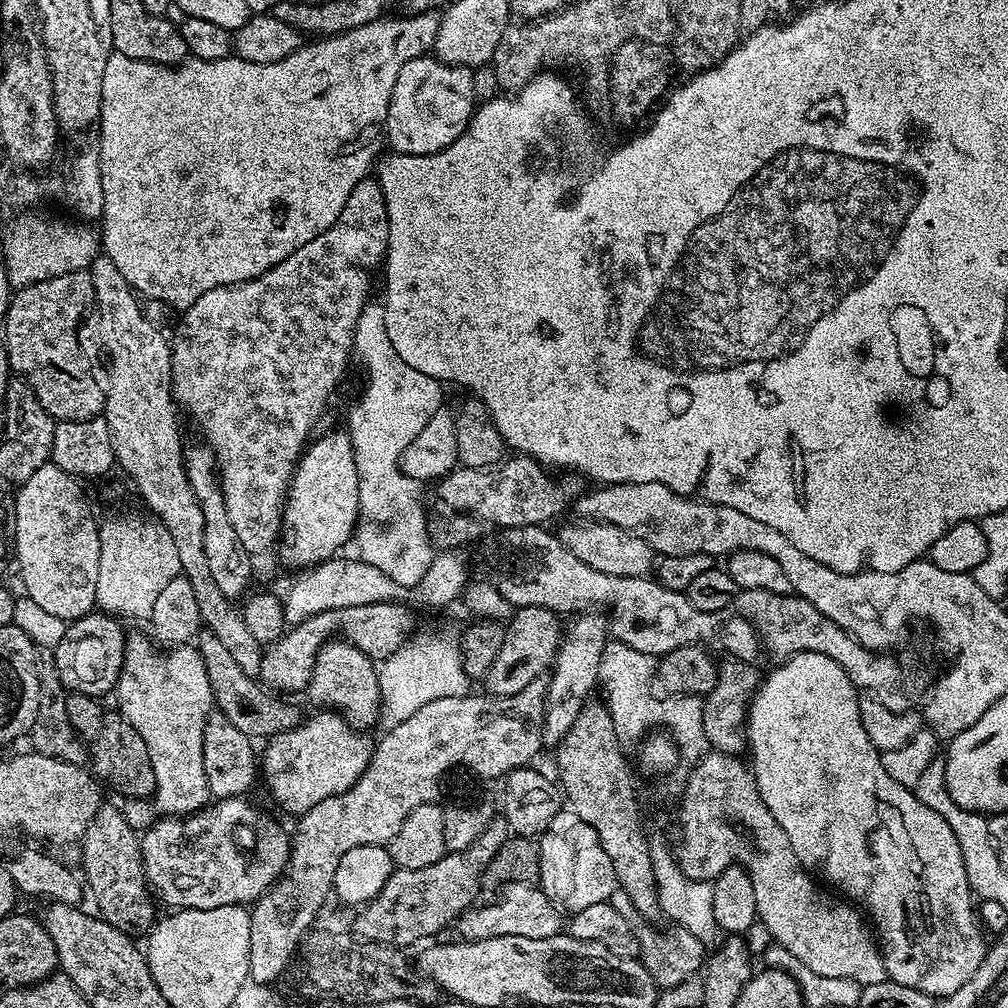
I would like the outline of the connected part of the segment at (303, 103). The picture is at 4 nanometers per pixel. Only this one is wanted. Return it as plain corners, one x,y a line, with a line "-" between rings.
435,11
403,14
397,20
381,18
366,26
344,32
340,36
330,36
305,43
297,52
282,58
282,62
255,64
241,60
233,54
225,60
206,62
195,58
185,59
183,64
169,66
152,64
149,60
126,58
118,51
106,62
106,74
102,74
102,94
100,95
100,177
102,178
102,202
104,211
103,251
122,270
122,278
141,297
165,300
177,310
183,310
202,294
215,288
229,289
245,284
262,273
268,272
286,257
294,254
318,234
332,227
332,223
342,214
350,190
369,175
368,167
377,163
380,152
382,129
388,122
388,107
394,94
394,82
398,82
398,70
414,58
425,55
435,45
440,16

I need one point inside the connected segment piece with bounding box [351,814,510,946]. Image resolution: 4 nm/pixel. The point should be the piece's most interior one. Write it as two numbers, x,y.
414,904

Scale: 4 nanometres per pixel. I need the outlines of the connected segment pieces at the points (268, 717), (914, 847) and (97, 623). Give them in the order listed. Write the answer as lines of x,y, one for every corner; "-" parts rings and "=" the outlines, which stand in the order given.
208,634
203,637
201,643
199,642
198,649
205,662
206,675
210,680
215,707
223,716
230,718
230,722
234,722
234,726
238,726
242,734
253,738
259,738
259,736
271,738
300,725
302,715
300,716
299,706
267,696
263,692
265,689
253,677
247,676
242,667
234,662
224,643
214,642
214,636
=
800,652
796,656
787,657
781,664
784,664
781,668
776,668
769,676
767,673
763,677
751,704
748,705
746,717
746,748
749,753
752,751
750,771
756,777
756,788
760,792
766,810
774,814
774,822
782,826
786,838
790,838
790,846
794,854
809,873
817,877
825,876
834,887
841,888
845,892
843,895
849,901
859,905
870,920
872,915
871,923
874,925
874,932
882,949
888,979
902,986
914,986
914,990
929,992
934,998
943,998
952,992
957,992
984,961
986,939
984,940
985,933
974,911
974,896
968,886
966,866
962,858
962,850
958,846
958,838
954,838
954,830
950,830
950,826
946,826
944,819
934,814
930,806
922,806
913,789
903,788
898,782
894,782
894,778
890,778
890,774
886,774
880,761
881,753
871,744
870,738
861,725
857,689
852,687
850,678
842,670
842,666
838,666
838,662
826,658
826,654
=
93,610
88,615
71,621
67,632
54,649
58,674
68,692
104,698
111,693
122,670
126,629
117,617

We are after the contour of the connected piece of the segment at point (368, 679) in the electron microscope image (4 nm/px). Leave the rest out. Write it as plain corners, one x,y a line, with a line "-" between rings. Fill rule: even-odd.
343,638
325,643
316,655
316,665
312,671
312,680
308,683
306,696
321,709
337,712
348,724
360,730
369,730
382,716
380,698
380,673
377,665
362,650
358,650

